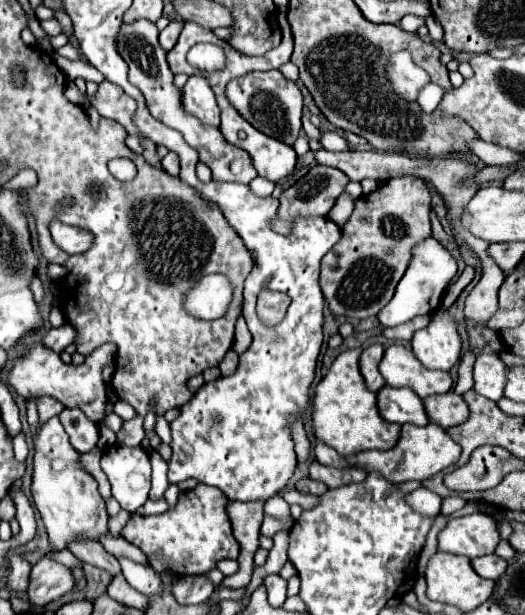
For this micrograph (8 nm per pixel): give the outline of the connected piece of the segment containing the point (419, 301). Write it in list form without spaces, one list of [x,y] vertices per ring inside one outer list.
[[[433,237],[421,241],[413,249],[413,259],[411,259],[403,279],[399,281],[393,299],[379,311],[379,315],[377,315],[379,323],[383,327],[395,327],[395,325],[407,323],[419,315],[435,313],[441,307],[443,295],[445,295],[445,291],[451,285],[455,275],[457,275],[457,261],[453,259],[453,255]]]

